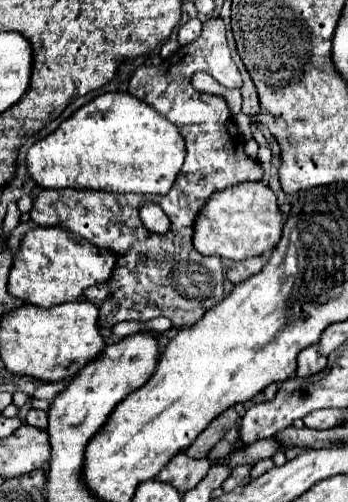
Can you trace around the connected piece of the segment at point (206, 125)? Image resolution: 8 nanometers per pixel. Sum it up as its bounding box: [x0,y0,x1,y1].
[30,17,264,329]

